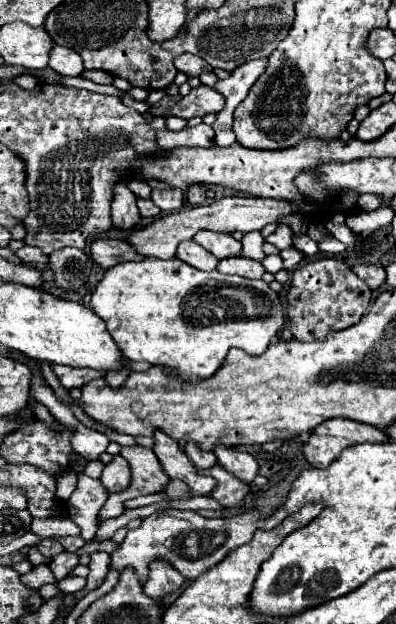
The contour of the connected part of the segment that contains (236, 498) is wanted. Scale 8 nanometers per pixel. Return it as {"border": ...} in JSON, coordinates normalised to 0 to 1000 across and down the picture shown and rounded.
{"border":[[[543,745],[543,748],[528,748],[528,752],[513,752],[503,755],[508,761],[528,761],[528,764],[543,764],[548,768],[548,784],[533,790],[538,800],[548,800],[558,809],[568,813],[593,813],[614,803],[614,796],[629,790],[634,777],[598,768],[593,761],[578,761],[578,755],[568,755],[568,748],[558,745]]]}

